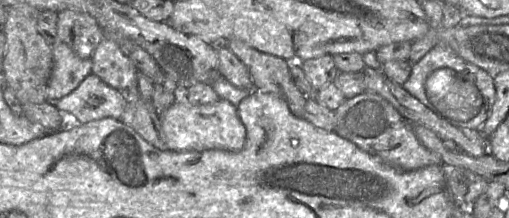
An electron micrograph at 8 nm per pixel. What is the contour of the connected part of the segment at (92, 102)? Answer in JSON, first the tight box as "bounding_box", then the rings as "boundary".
{"bounding_box":[54,73,127,124],"boundary":[[[91,73],[75,90],[54,104],[58,110],[71,113],[78,123],[83,124],[103,118],[120,120],[127,99],[124,92]]]}

